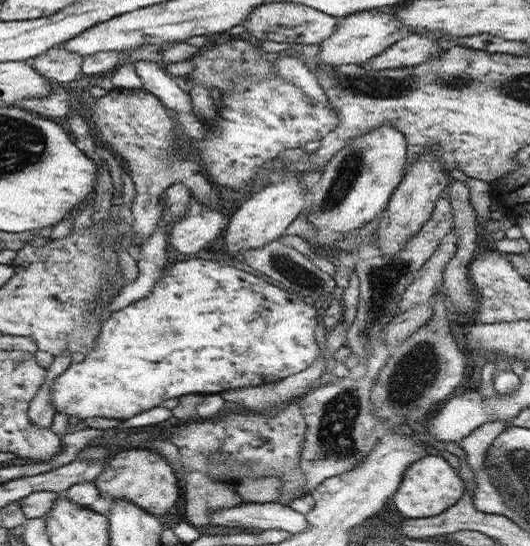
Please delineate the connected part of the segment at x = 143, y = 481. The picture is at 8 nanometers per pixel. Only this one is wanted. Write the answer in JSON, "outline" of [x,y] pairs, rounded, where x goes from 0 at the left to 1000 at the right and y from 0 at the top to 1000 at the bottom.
{"outline":[[[283,819],[225,826],[206,841],[177,883],[189,908],[208,923],[221,912],[236,912],[294,947],[311,941],[338,916],[338,890],[326,857],[298,826]]]}

